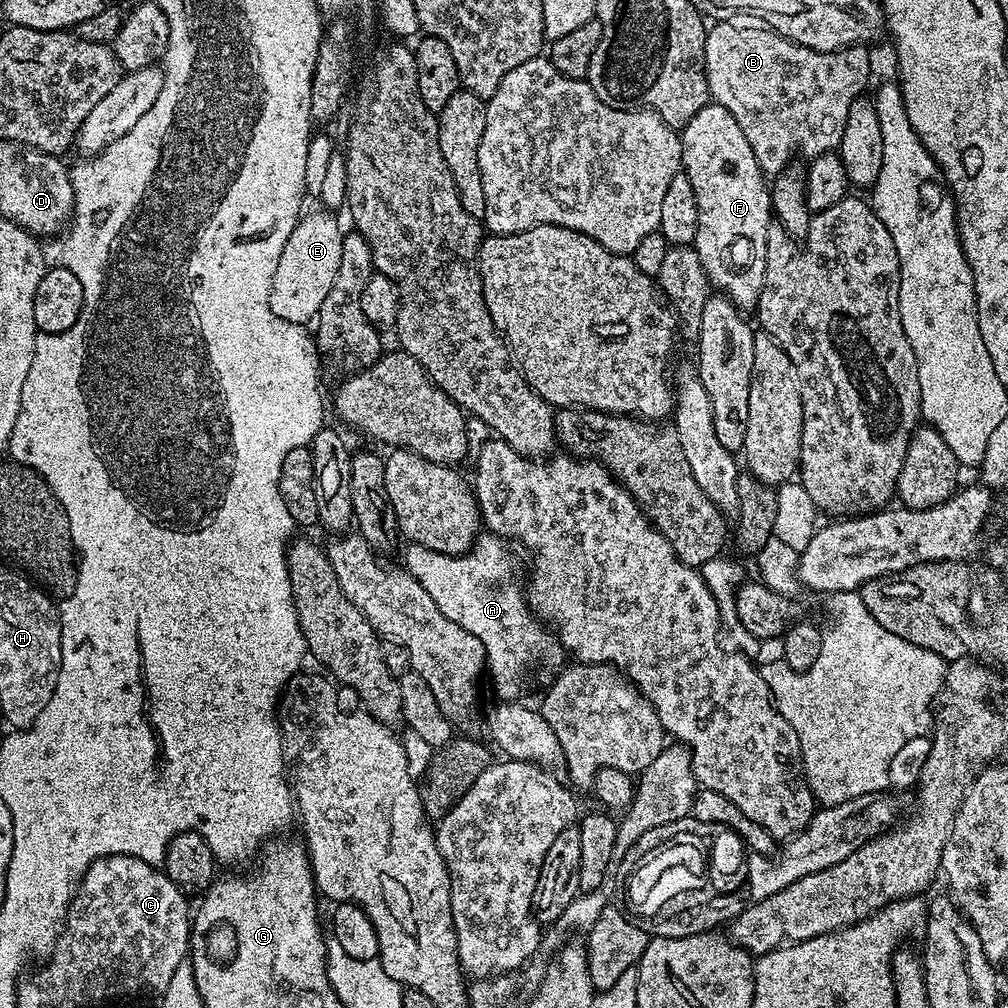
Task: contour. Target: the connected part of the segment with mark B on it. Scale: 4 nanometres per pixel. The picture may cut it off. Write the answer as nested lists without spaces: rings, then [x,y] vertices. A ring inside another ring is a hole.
[[[721,20],[708,28],[706,38],[704,69],[708,95],[715,103],[726,106],[730,114],[734,114],[765,177],[775,178],[793,158],[811,158],[839,149],[842,130],[846,130],[846,114],[850,114],[853,102],[861,99],[863,92],[860,91],[867,86],[868,75],[872,72],[868,51],[867,47],[853,46],[840,48],[837,52],[819,52],[785,40],[767,26]]]

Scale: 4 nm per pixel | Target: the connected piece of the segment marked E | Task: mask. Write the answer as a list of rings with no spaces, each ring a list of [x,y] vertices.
[[[319,211],[309,216],[308,213],[301,215],[296,221],[286,246],[282,246],[278,270],[274,270],[274,282],[270,286],[270,310],[274,310],[274,314],[286,322],[307,325],[315,321],[322,302],[326,302],[326,294],[330,294],[330,286],[334,286],[334,278],[338,278],[346,232],[340,229],[331,211]]]

